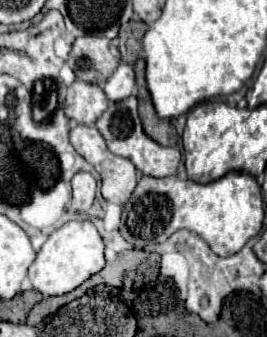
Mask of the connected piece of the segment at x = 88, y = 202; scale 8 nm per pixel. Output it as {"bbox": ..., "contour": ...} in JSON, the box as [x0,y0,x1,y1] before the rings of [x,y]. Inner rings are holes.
{"bbox":[71,173,97,213],"contour":[[[77,173],[71,179],[71,187],[73,187],[73,201],[71,201],[73,209],[79,213],[89,211],[95,201],[95,191],[97,191],[95,177],[91,173]]]}

